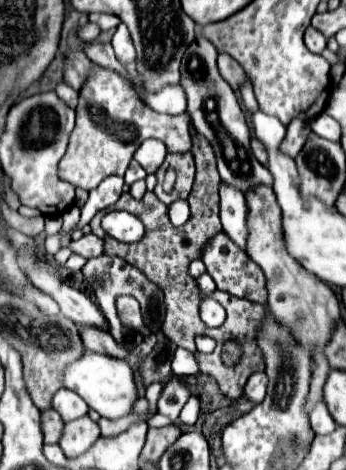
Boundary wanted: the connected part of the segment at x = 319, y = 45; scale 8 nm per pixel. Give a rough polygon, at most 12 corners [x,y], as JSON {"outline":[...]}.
{"outline":[[308,27],[304,43],[318,55],[326,49],[326,37]]}

